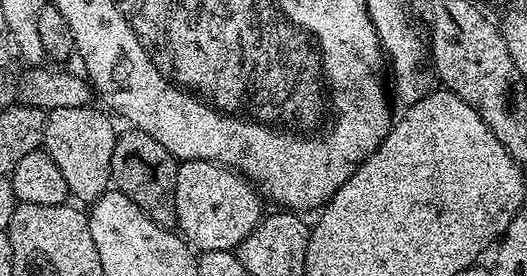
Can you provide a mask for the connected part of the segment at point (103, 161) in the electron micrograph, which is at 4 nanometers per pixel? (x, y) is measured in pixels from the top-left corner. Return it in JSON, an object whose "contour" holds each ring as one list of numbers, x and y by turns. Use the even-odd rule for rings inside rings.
{"contour":[[91,105,61,107,48,112,43,122,42,148,51,156,53,163,57,163,67,184,68,194,76,202,94,203,101,194,108,192,111,185,117,128,115,129,114,123,110,121,112,118,102,108,95,108]]}

